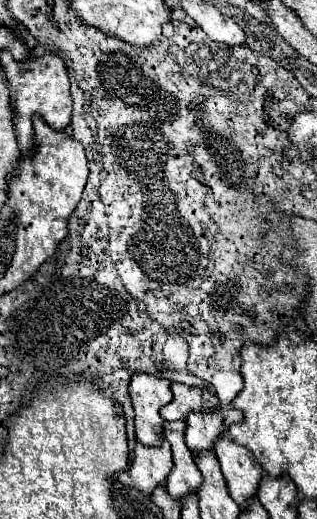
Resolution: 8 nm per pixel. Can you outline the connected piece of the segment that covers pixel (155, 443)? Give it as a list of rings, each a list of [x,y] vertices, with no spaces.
[[[137,373],[131,379],[129,395],[135,409],[137,441],[147,447],[159,447],[163,441],[163,419],[159,415],[159,409],[173,401],[171,381],[155,375]]]

